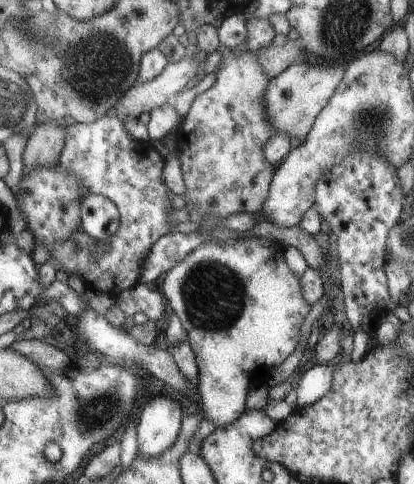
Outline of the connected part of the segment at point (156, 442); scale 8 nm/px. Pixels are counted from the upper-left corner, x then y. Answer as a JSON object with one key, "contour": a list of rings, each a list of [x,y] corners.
{"contour":[[[155,395],[138,410],[136,421],[138,454],[151,458],[175,443],[183,419],[176,401]]]}

